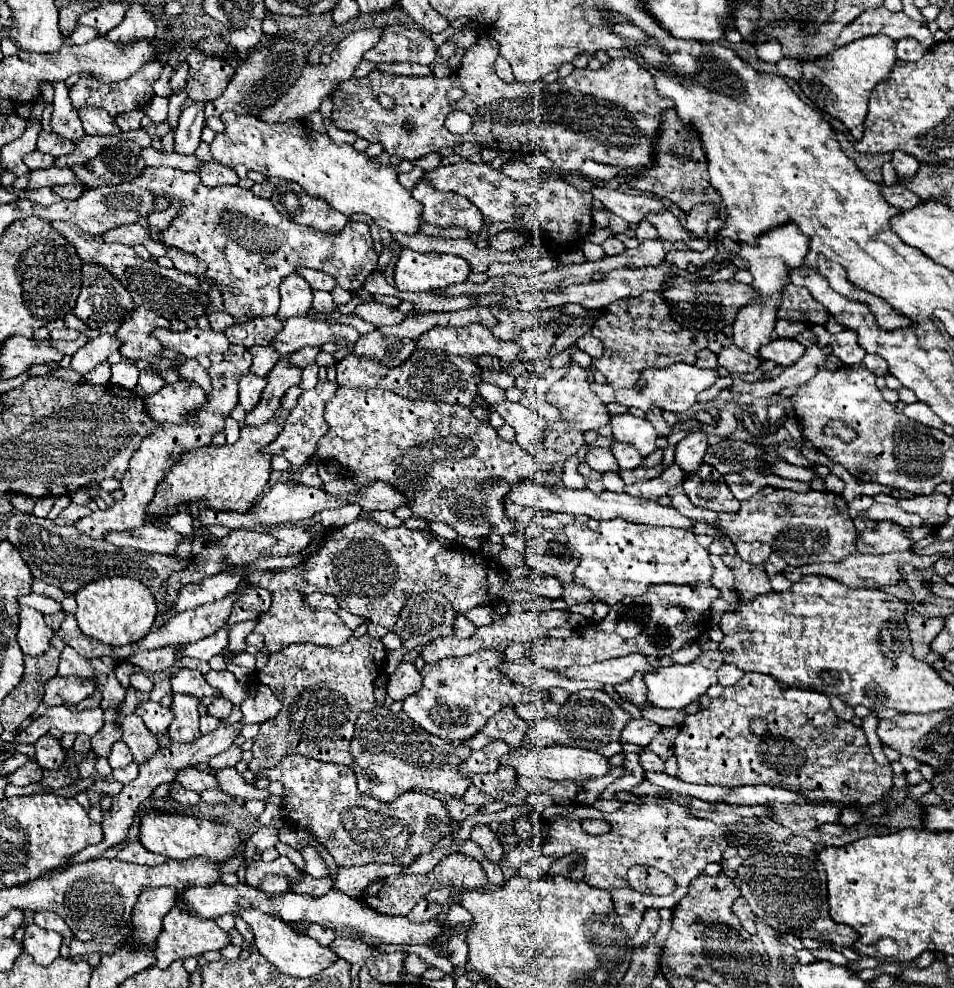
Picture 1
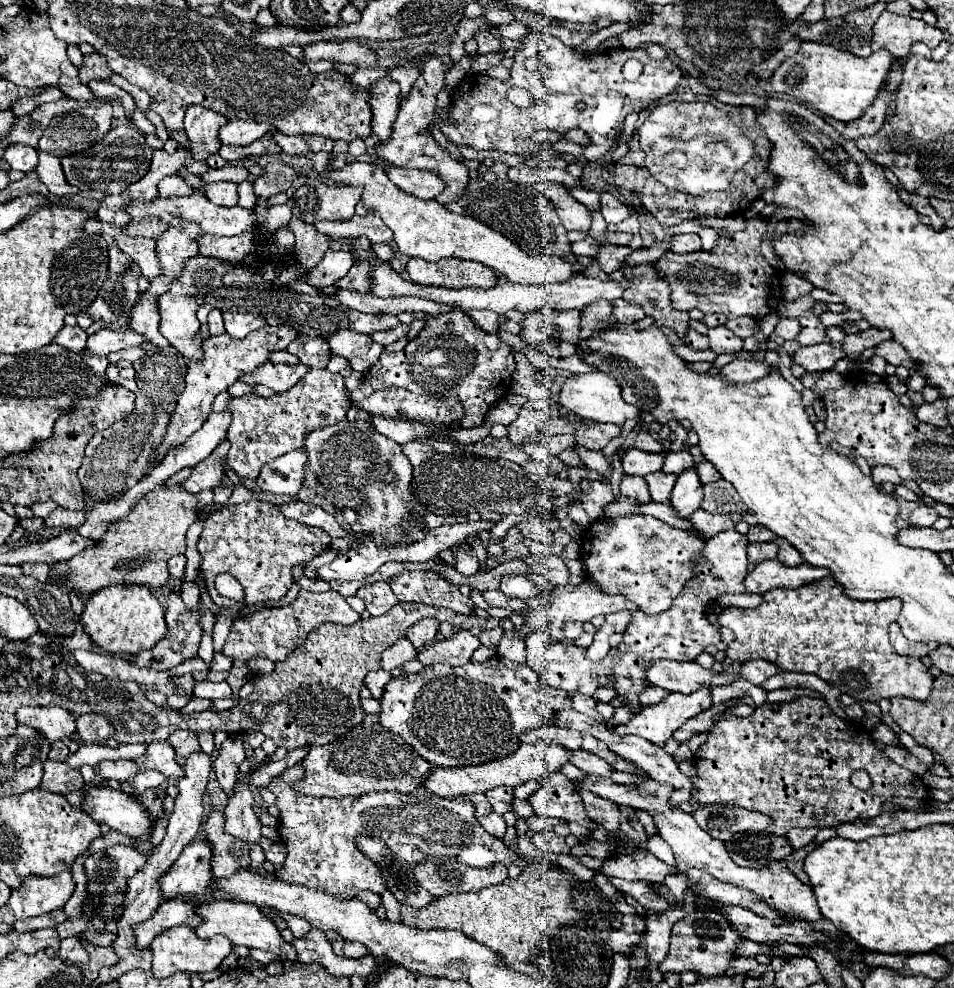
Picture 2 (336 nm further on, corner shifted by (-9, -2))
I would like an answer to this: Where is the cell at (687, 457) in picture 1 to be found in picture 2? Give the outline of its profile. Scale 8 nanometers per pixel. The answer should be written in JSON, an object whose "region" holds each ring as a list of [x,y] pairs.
{"region":[[[689,468],[683,474],[679,474],[669,504],[677,512],[677,516],[689,518],[695,510],[701,508],[701,500],[703,500],[703,486],[699,482],[695,468]]]}

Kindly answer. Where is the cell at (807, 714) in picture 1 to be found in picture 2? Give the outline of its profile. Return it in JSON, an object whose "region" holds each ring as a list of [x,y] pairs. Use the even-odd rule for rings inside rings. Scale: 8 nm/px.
{"region":[[[813,698],[813,706],[805,706],[795,700],[789,704],[779,704],[777,712],[771,710],[769,704],[757,706],[757,710],[747,716],[729,716],[719,720],[709,732],[705,744],[695,752],[697,774],[693,780],[693,798],[699,804],[707,805],[713,802],[721,804],[737,804],[747,810],[759,810],[771,816],[773,826],[767,830],[777,836],[785,836],[791,828],[829,828],[837,822],[853,822],[857,818],[873,818],[883,810],[883,802],[893,802],[903,810],[919,810],[931,802],[931,794],[923,778],[901,768],[883,752],[877,750],[869,732],[865,738],[857,738],[857,730],[851,722],[841,720],[833,714],[825,700]],[[855,770],[867,770],[871,776],[871,788],[859,790],[851,784],[851,774]]]}

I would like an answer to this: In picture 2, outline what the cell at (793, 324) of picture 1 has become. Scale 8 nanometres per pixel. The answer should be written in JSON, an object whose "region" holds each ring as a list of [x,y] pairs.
{"region":[[[783,318],[783,320],[779,320],[779,324],[777,324],[777,328],[775,328],[775,334],[781,336],[783,340],[793,340],[793,338],[799,334],[799,330],[801,330],[799,320]]]}

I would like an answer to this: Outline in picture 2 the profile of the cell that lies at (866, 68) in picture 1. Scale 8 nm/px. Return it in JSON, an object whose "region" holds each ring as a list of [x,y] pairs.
{"region":[[[801,42],[799,52],[789,56],[771,76],[771,86],[775,92],[789,94],[813,110],[823,112],[841,122],[857,120],[875,100],[881,82],[885,82],[891,70],[893,56],[885,50],[873,52],[869,58],[857,58],[851,52],[829,48],[825,44]]]}

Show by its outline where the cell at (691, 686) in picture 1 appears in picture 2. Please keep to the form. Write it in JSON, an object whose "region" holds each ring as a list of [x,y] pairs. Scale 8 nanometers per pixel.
{"region":[[[707,688],[693,694],[669,694],[661,704],[643,708],[627,724],[615,728],[617,734],[635,734],[649,740],[655,746],[665,746],[667,740],[679,730],[689,718],[711,708],[711,696]]]}

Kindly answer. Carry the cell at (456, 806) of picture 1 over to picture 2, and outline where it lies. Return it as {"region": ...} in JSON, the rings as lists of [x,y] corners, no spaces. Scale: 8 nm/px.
{"region":[[[477,794],[477,796],[471,796],[469,798],[471,802],[473,802],[473,806],[475,806],[475,816],[477,818],[481,818],[481,816],[485,816],[485,814],[489,814],[493,808],[491,808],[491,804],[489,804],[489,800],[483,796],[483,794]]]}

